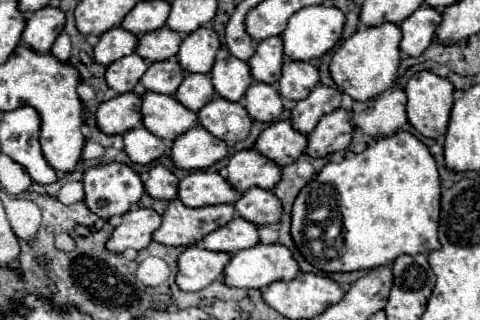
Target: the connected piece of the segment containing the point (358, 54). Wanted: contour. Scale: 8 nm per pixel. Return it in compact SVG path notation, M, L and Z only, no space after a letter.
M385 22L381 26L361 26L353 36L341 42L341 46L333 52L329 70L343 94L349 94L353 100L369 100L385 92L395 84L397 70L401 64L401 30L393 22Z

